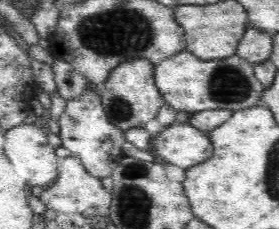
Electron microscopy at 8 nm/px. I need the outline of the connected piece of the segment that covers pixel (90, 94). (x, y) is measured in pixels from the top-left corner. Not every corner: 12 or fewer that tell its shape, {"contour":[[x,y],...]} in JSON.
{"contour":[[96,86],[64,98],[62,146],[89,175],[109,177],[124,131],[108,119]]}

